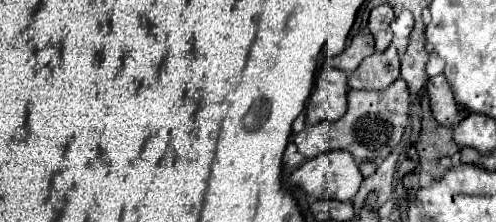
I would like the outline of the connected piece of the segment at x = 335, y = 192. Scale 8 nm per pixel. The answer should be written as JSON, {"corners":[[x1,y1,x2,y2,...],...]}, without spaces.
{"corners":[[341,149,307,159,299,169,293,171,289,181,313,195,313,175,321,175,325,179,325,189,321,195,317,195,321,199,351,201,363,183,363,173,359,171,353,155]]}

